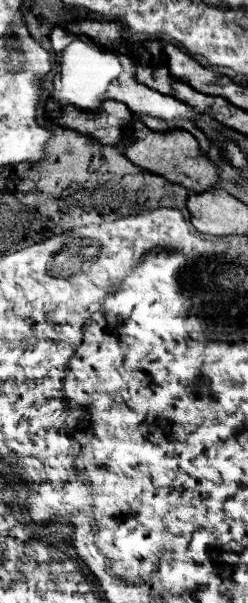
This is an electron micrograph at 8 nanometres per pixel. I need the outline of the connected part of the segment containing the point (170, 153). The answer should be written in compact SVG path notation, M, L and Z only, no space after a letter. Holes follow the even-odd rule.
M136 121L136 125L132 125L132 129L134 129L132 141L128 141L128 145L122 145L124 155L132 163L148 169L150 173L162 175L172 183L182 183L192 193L206 193L220 179L216 165L202 153L198 141L188 131L174 129L168 133L158 133L158 131L150 131L140 121ZM212 165L214 165L214 169L212 169Z

